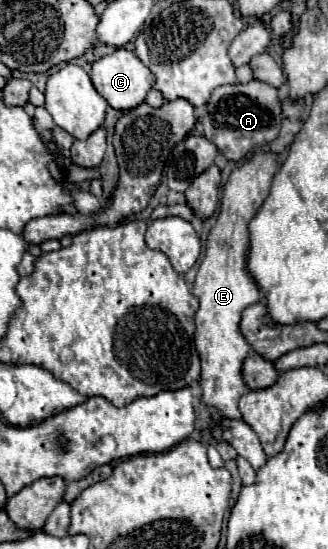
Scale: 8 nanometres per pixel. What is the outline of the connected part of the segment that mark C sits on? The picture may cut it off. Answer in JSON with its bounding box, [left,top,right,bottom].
[92,48,154,110]

